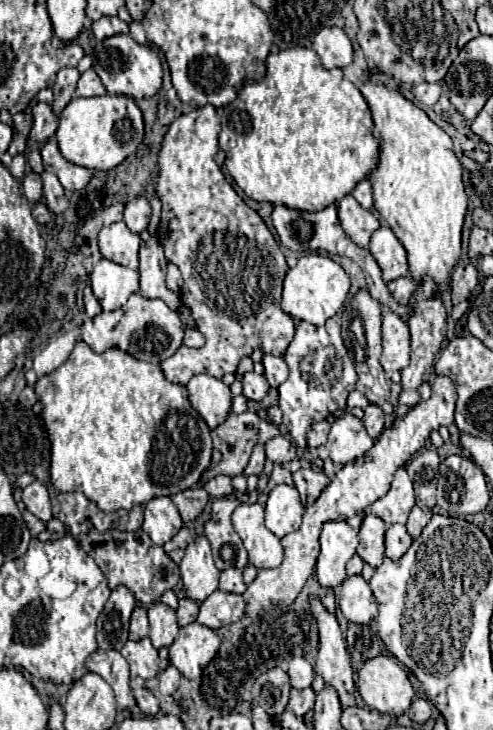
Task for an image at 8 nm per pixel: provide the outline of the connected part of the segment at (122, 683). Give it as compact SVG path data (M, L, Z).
M114 649L94 651L86 659L86 669L98 673L114 689L116 703L120 709L126 709L134 703L134 697L130 695L130 685L128 685L128 679L130 679L128 663L118 651Z

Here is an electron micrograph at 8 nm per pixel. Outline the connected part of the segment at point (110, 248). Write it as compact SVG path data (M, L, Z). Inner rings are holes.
M124 221L112 223L98 233L100 253L106 259L112 259L130 269L138 269L138 247L140 235L132 233Z

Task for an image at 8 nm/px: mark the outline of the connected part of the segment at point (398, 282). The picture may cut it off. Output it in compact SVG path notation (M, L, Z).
M410 277L394 279L394 281L388 283L388 287L390 287L390 293L394 295L394 299L398 299L398 303L402 303L402 305L406 305L410 301L410 297L412 297L412 293L416 289Z

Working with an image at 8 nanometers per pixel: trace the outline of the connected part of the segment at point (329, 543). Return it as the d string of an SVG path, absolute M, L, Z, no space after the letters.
M328 521L322 527L316 575L324 587L336 587L346 579L346 563L356 553L358 543L358 531L346 521Z

